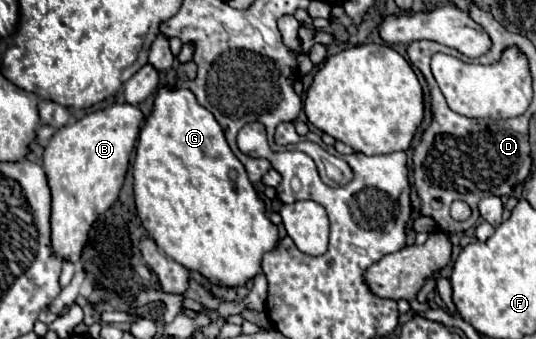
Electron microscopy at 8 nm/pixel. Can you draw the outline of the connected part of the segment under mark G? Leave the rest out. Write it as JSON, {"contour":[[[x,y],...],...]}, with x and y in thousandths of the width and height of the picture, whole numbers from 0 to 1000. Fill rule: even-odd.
{"contour":[[[300,257],[282,339],[259,392],[252,475],[252,605],[282,705],[319,764],[353,799],[375,805],[401,841],[453,847],[487,799],[487,764],[521,717],[521,681],[494,628],[494,599],[468,546],[453,481],[431,451],[420,398],[397,339],[375,316],[353,263]]]}

